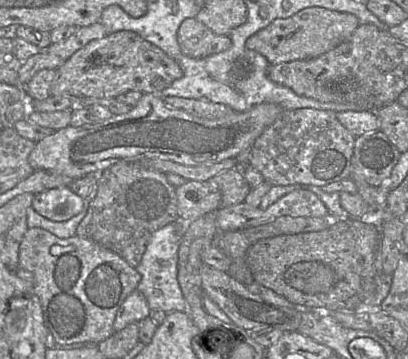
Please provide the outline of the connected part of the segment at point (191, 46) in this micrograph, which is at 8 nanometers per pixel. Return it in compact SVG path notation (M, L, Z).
M186 18L177 31L182 53L191 58L204 58L231 47L228 35L217 35L196 18Z

